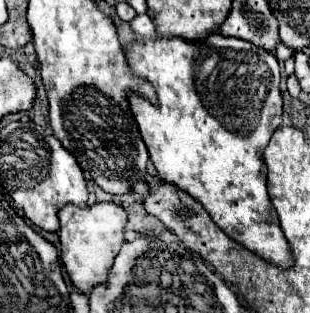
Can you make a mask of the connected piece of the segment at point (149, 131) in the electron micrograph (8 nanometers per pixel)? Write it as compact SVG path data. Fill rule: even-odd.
M211 34L201 42L187 42L181 38L161 38L145 44L131 42L125 56L133 74L147 80L159 98L159 106L153 106L141 96L129 98L157 176L201 202L211 220L229 238L273 266L291 268L293 254L279 228L275 208L267 194L267 168L263 162L263 150L267 148L273 132L279 128L283 116L277 58L247 40L221 34Z

